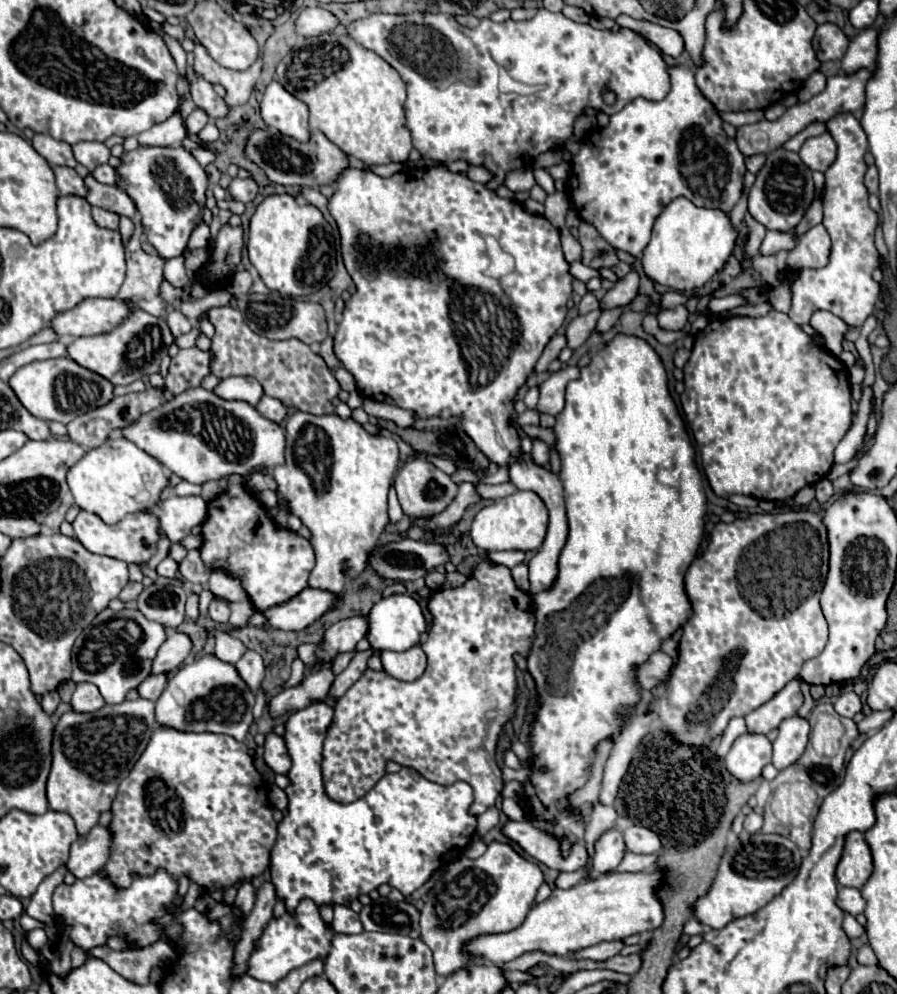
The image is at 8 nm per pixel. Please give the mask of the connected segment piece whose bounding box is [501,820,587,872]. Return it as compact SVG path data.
M507 820L501 826L501 832L509 840L517 842L533 860L545 864L547 868L573 872L573 870L579 870L587 864L587 850L585 850L583 840L577 840L573 844L569 858L563 858L561 852L559 852L561 840L551 836L551 834L545 834L543 830L537 830L535 826L531 826L529 820L521 820L521 822Z

